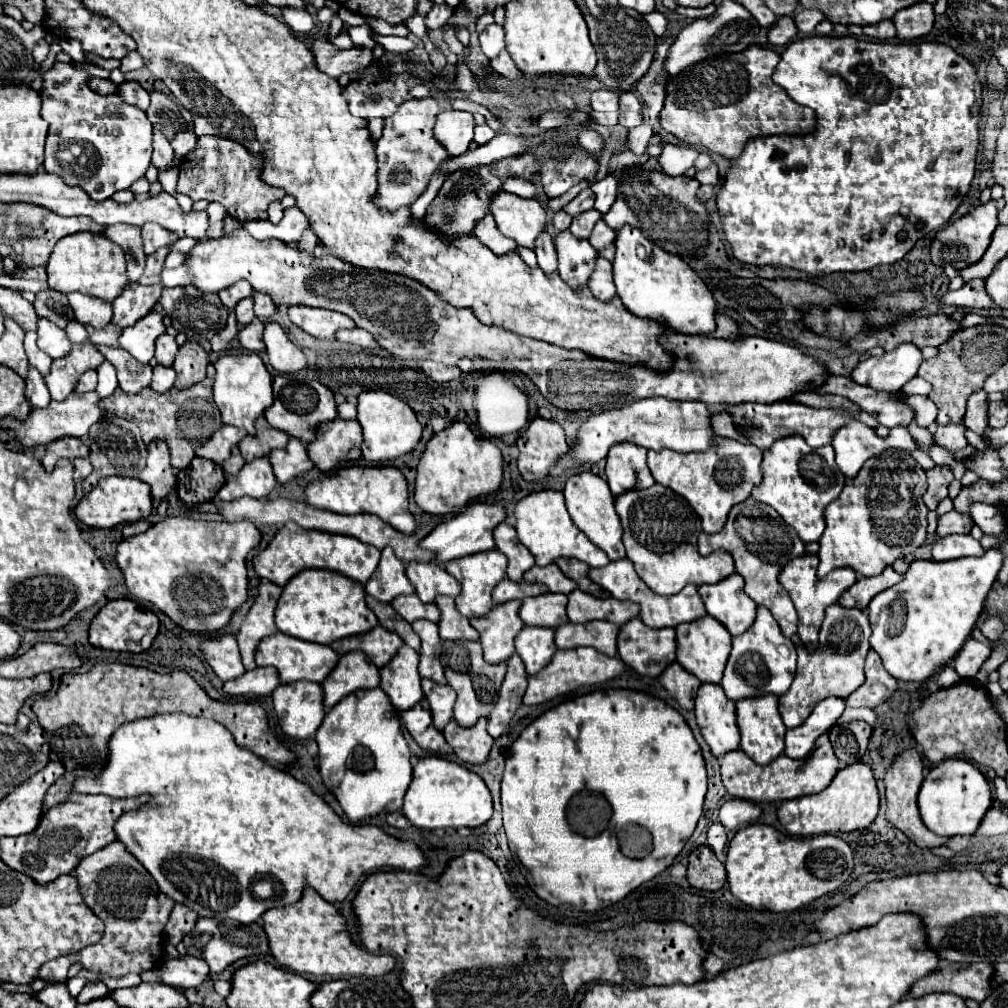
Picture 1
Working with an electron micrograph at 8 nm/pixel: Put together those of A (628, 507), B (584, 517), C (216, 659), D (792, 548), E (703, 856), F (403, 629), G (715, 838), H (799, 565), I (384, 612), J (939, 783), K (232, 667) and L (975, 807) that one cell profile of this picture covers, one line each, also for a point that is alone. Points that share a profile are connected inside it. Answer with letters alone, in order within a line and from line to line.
A
B
C K
D
E
F I
G
H
J L

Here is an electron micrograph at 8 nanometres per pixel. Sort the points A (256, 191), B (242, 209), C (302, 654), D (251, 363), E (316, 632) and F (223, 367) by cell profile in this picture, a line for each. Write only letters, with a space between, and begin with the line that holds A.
A B
C
D F
E

